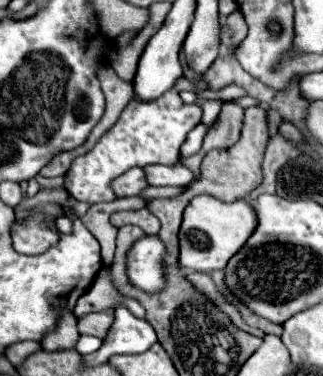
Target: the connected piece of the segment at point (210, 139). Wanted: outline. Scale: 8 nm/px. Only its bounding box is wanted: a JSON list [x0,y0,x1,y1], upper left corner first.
[184,101,244,175]

